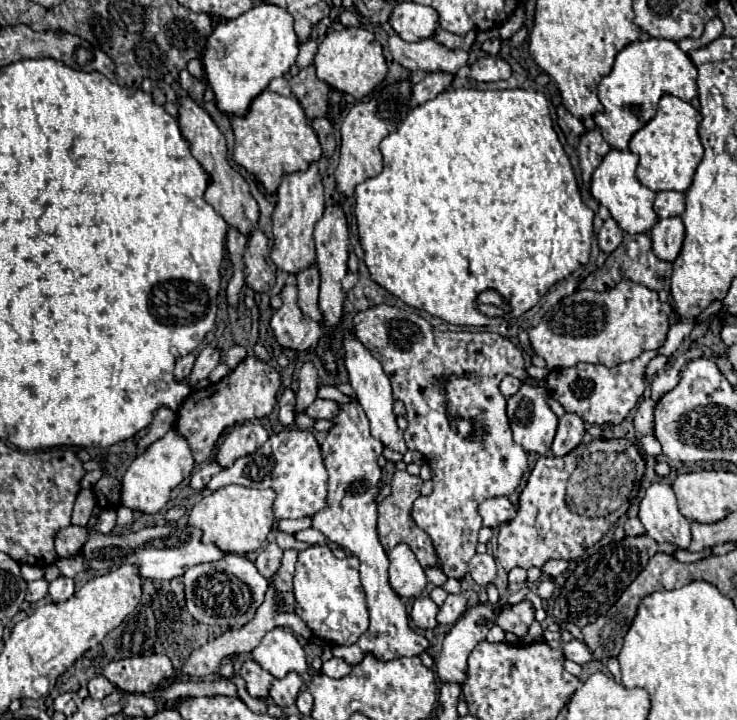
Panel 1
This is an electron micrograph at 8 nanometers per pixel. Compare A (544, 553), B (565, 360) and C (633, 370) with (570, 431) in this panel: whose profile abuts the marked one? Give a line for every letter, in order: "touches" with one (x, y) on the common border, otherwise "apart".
A: touches (567, 453)
B: apart
C: touches (578, 417)

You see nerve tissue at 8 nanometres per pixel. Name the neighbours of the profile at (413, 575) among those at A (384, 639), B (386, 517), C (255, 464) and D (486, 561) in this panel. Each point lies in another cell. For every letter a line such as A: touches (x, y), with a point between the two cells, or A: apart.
A: touches (388, 577)
B: touches (411, 550)
C: apart
D: apart

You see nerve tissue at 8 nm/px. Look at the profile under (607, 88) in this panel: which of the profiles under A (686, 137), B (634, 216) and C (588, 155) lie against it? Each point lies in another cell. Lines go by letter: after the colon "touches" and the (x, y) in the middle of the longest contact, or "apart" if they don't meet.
A: touches (655, 114)
B: touches (619, 149)
C: touches (603, 137)

